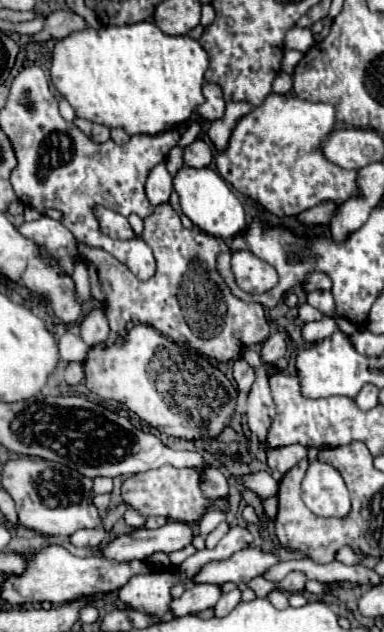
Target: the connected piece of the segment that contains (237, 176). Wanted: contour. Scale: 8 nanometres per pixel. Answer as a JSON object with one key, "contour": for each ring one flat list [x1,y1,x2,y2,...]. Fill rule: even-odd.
{"contour":[[269,93,265,101,249,111,245,117,237,121,233,127,229,145,225,151,217,153,217,169,221,177,231,183,239,193,247,195,249,199,257,201,263,209,271,211,277,217,291,217,299,215,321,201,335,201,341,205,355,193,355,179,357,171,341,169,329,163,321,153,321,141,335,129,335,109,327,103,311,103,299,97,285,97,277,93]]}

